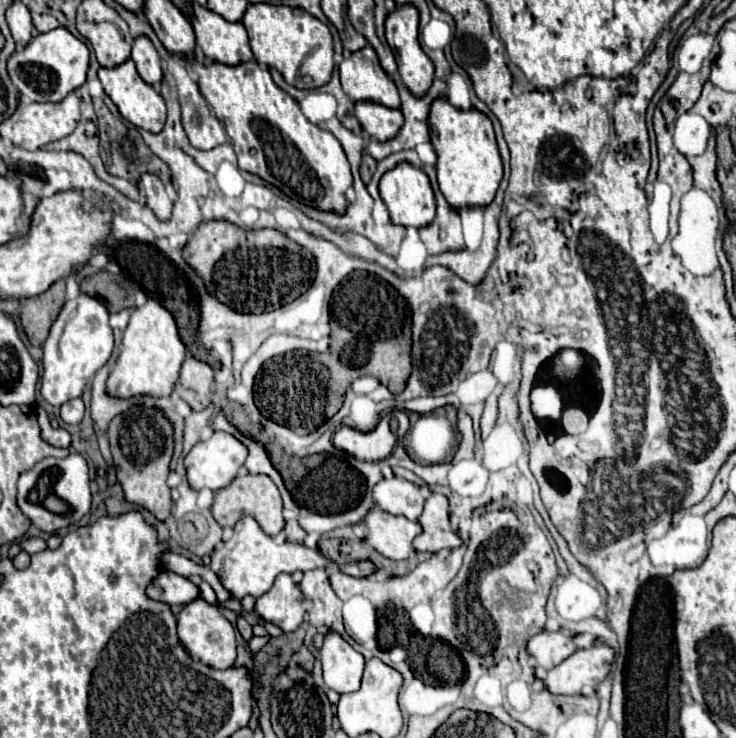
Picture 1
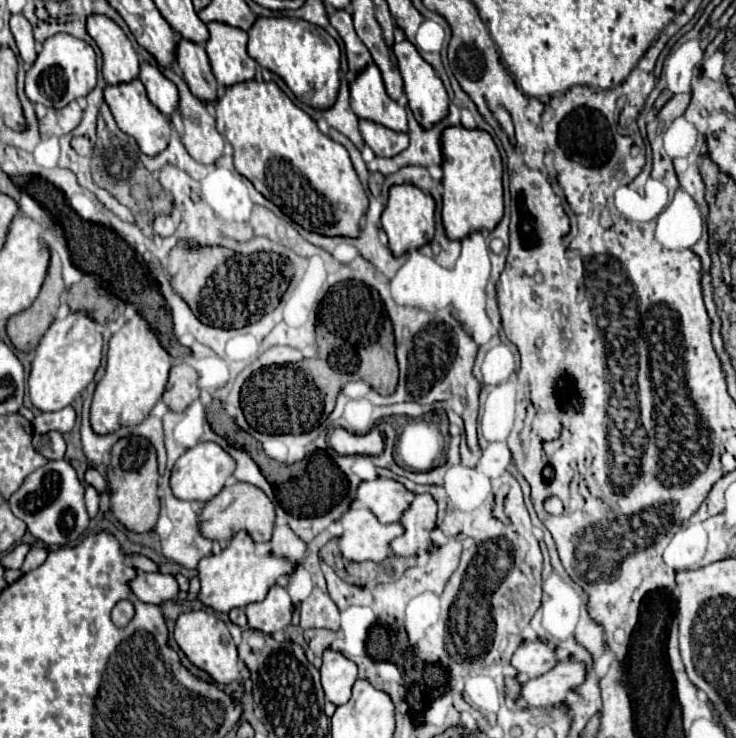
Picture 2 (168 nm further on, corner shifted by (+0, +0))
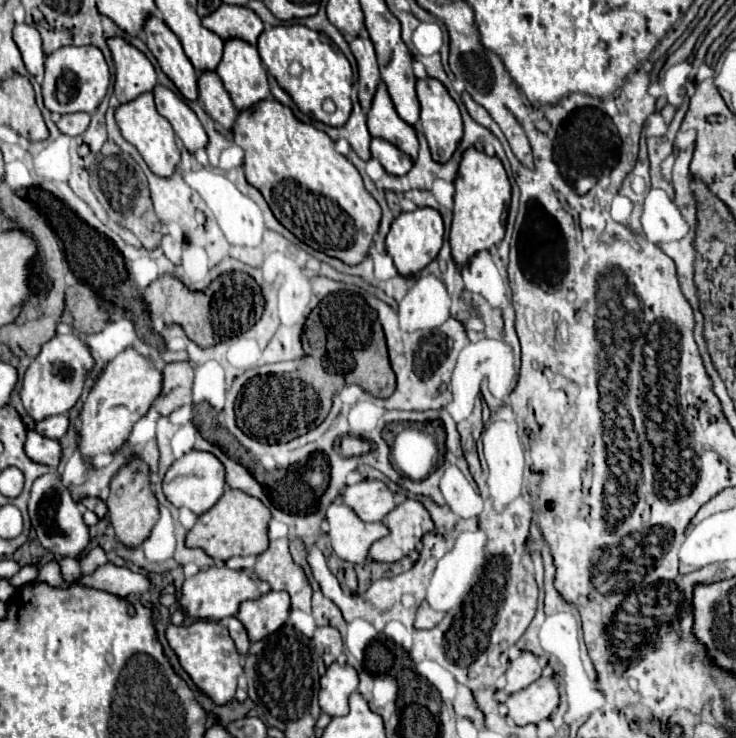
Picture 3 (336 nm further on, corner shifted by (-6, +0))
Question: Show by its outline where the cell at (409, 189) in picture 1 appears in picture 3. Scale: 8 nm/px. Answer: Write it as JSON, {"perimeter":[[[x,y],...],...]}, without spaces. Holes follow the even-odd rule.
{"perimeter":[[[418,208],[414,212],[402,212],[390,226],[386,236],[386,250],[394,260],[394,266],[400,276],[416,276],[422,272],[440,252],[444,240],[442,216],[434,208]]]}

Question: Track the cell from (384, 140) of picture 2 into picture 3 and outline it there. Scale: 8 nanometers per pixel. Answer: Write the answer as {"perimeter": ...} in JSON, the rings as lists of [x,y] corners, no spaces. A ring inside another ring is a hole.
{"perimeter":[[[372,138],[370,148],[372,148],[372,158],[376,158],[384,166],[384,170],[392,176],[404,176],[412,168],[412,160],[386,140]]]}

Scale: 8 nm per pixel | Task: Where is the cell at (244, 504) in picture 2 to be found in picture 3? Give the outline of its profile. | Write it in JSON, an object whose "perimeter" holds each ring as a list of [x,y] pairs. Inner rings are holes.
{"perimeter":[[[228,488],[222,498],[204,514],[198,516],[194,528],[186,534],[188,548],[202,548],[210,558],[226,562],[232,556],[260,556],[268,548],[270,510],[256,498]]]}

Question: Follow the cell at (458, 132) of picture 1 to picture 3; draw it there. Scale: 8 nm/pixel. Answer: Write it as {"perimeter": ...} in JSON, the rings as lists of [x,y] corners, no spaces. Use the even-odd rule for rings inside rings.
{"perimeter":[[[476,148],[464,152],[454,186],[456,194],[454,194],[454,218],[450,228],[450,246],[452,246],[452,258],[460,268],[464,268],[474,254],[490,250],[504,238],[506,226],[502,216],[510,206],[512,190],[502,162],[496,156],[490,158],[484,152],[478,152]]]}

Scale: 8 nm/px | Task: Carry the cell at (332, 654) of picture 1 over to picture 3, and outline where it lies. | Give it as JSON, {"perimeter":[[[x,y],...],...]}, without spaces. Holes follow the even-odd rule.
{"perimeter":[[[332,664],[320,678],[318,704],[320,710],[332,718],[348,712],[348,698],[358,688],[358,674],[350,666]]]}

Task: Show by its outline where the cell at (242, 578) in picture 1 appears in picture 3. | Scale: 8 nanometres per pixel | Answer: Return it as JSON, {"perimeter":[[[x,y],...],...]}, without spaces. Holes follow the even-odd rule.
{"perimeter":[[[210,566],[208,570],[184,580],[178,596],[178,606],[192,620],[222,620],[226,616],[234,616],[244,600],[258,598],[258,584],[260,582],[256,578],[250,578],[244,570],[230,570],[228,566]]]}

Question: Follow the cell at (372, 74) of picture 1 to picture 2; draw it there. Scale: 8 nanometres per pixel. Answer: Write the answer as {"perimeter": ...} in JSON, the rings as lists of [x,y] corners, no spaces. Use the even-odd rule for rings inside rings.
{"perimeter":[[[376,64],[360,70],[350,82],[350,106],[358,118],[378,122],[396,132],[406,132],[406,110],[386,94]]]}

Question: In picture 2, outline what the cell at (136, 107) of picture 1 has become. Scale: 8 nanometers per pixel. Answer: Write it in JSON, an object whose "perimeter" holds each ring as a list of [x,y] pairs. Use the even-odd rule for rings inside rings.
{"perimeter":[[[138,78],[130,80],[128,84],[108,84],[104,88],[104,100],[110,106],[110,112],[116,118],[116,124],[120,126],[120,130],[126,132],[128,136],[136,138],[136,142],[138,142],[138,146],[140,146],[140,150],[144,154],[154,156],[154,154],[162,152],[168,146],[168,140],[170,140],[170,122],[150,102],[150,98],[146,96],[146,90],[144,90],[144,86],[142,86],[142,82]]]}

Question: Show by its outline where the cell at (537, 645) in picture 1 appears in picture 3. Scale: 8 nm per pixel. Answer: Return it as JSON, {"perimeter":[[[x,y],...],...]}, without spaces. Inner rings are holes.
{"perimeter":[[[522,652],[520,658],[516,658],[506,670],[504,690],[514,694],[514,692],[530,686],[534,680],[538,680],[540,672],[542,672],[542,666],[540,666],[538,658],[530,652]]]}

